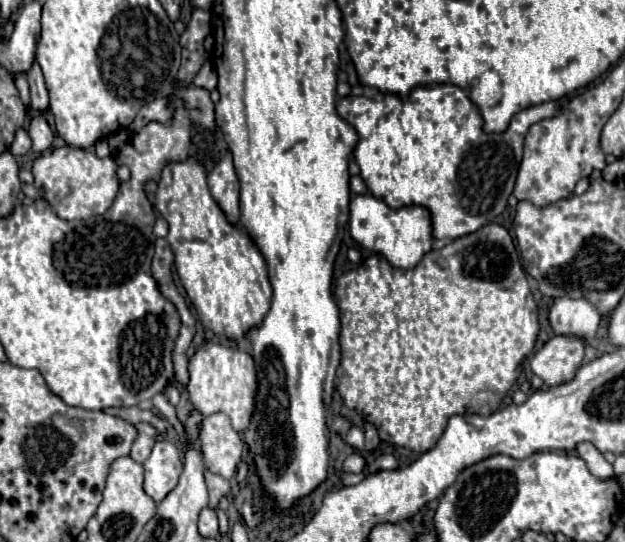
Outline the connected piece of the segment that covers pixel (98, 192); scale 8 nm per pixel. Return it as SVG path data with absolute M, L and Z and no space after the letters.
M62 147L44 151L32 165L34 187L40 197L52 205L52 211L60 219L88 219L92 215L102 215L112 207L112 201L118 193L118 175L116 161L112 157L96 157L96 153L78 149L78 147Z

